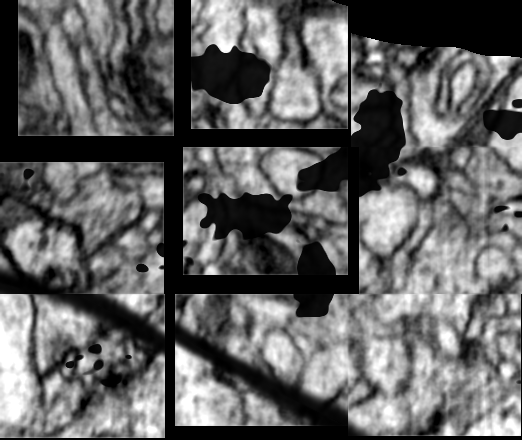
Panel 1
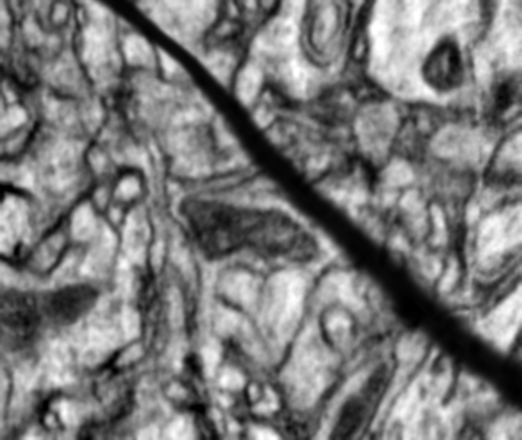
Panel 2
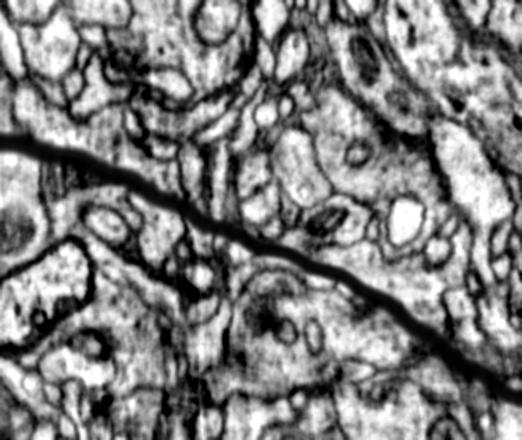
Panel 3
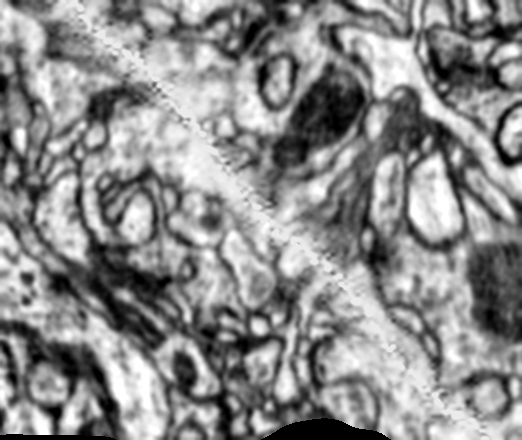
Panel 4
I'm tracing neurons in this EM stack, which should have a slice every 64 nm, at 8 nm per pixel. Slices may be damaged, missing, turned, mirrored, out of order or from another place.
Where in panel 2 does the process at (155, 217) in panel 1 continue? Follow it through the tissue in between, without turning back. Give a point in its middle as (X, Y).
(98, 195)

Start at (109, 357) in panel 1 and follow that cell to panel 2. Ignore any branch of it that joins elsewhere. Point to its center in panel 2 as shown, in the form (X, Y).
(110, 390)

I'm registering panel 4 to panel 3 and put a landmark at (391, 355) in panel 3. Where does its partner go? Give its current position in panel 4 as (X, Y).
(201, 60)

